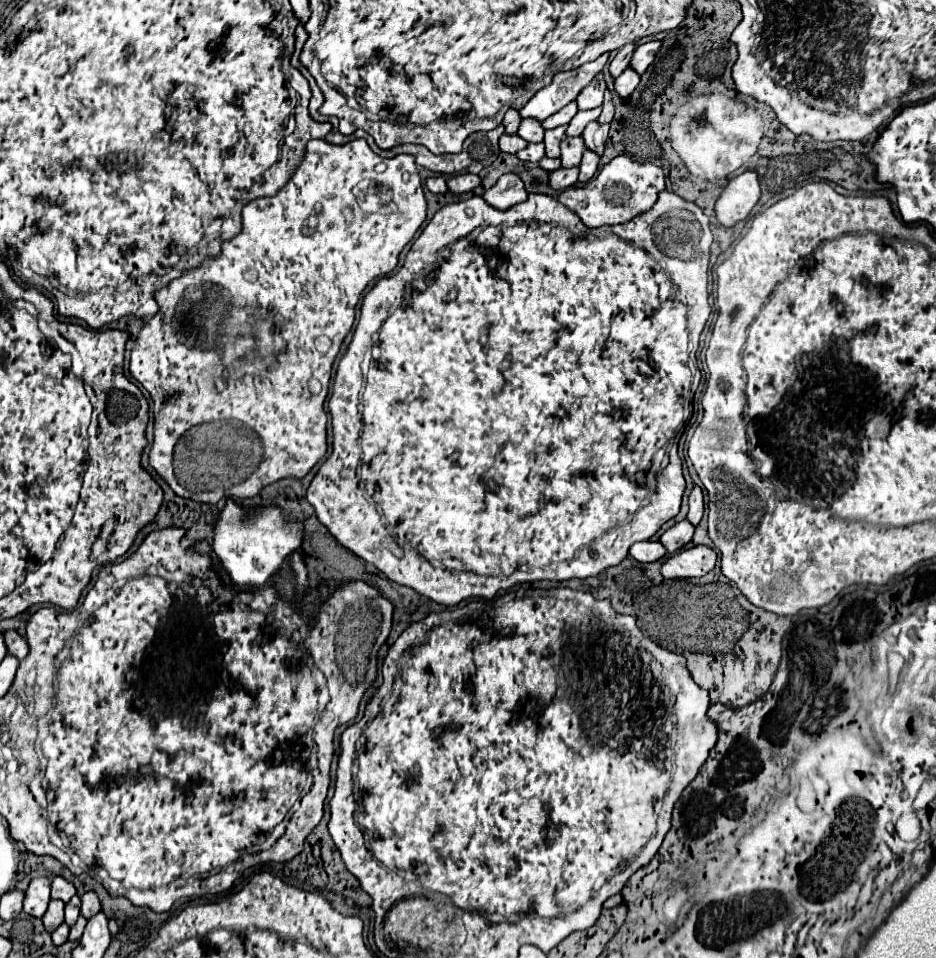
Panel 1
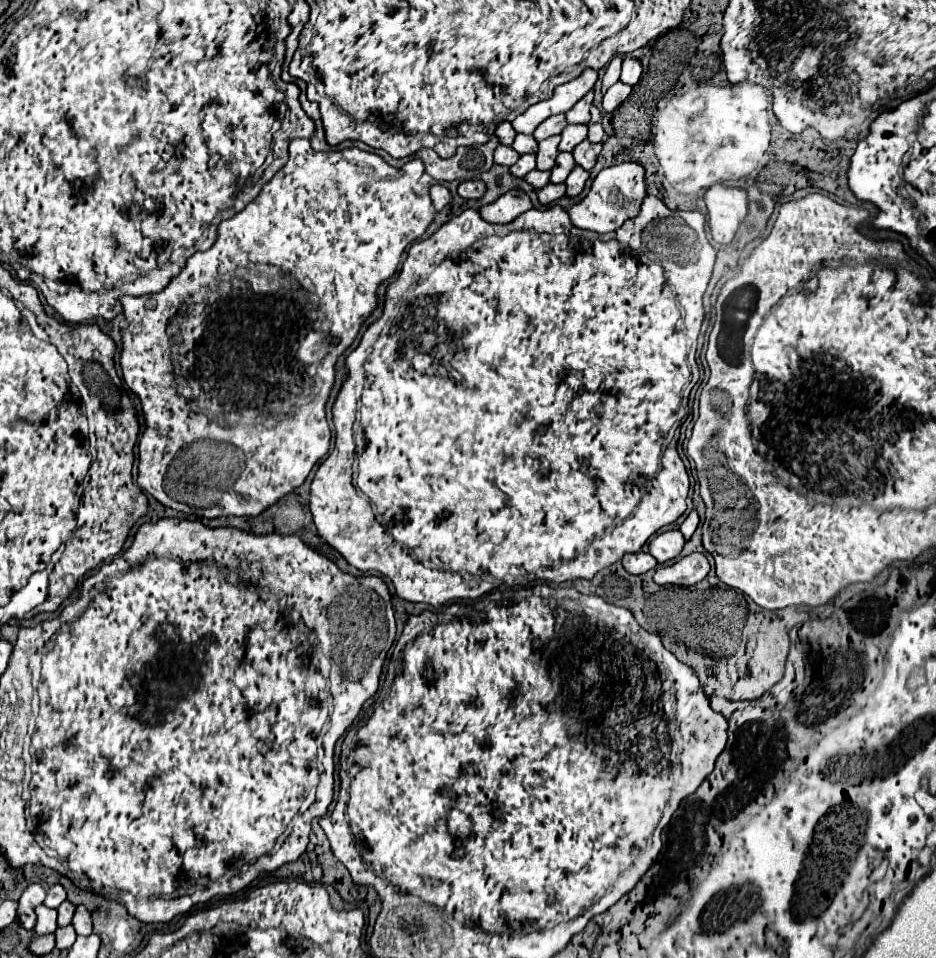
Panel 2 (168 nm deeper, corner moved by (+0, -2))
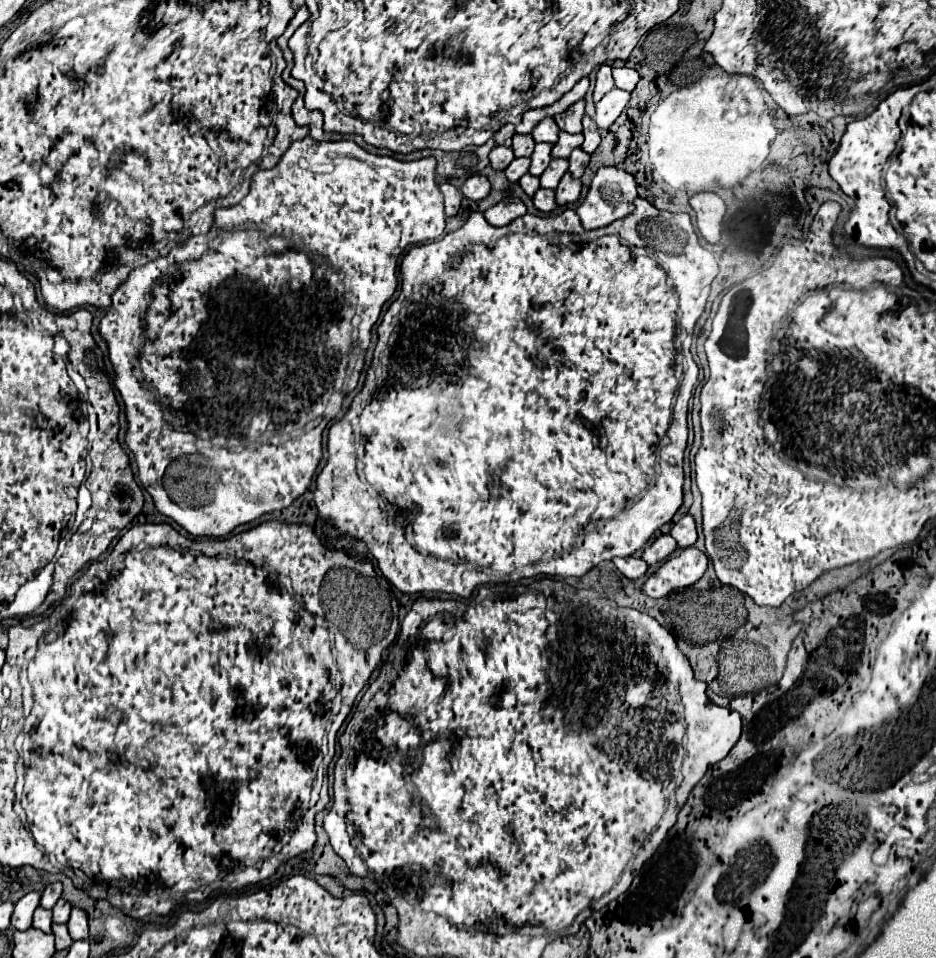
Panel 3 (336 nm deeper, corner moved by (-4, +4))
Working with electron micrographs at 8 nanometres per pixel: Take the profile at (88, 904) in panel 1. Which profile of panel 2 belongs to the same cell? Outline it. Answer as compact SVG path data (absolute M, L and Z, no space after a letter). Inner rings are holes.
M76 906L72 926L76 928L76 934L84 934L84 936L92 934L92 914L88 914L86 906Z

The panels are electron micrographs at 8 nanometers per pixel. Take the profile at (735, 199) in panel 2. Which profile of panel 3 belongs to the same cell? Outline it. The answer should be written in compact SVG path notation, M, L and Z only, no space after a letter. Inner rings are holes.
M702 192L690 198L690 206L696 212L696 230L702 236L702 240L706 240L708 244L716 244L724 228L724 200L714 192Z

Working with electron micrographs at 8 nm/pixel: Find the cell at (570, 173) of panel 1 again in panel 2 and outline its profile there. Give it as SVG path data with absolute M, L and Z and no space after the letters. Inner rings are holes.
M560 182L560 184L548 184L548 186L544 186L544 188L540 188L538 190L538 200L542 202L542 204L552 204L554 200L558 200L558 198L562 198L566 194L566 186L564 186L564 182Z

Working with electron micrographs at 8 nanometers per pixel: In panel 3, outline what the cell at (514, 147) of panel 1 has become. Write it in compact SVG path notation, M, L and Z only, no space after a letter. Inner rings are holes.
M494 146L490 152L490 166L494 170L506 170L512 160L514 160L514 154L506 146Z

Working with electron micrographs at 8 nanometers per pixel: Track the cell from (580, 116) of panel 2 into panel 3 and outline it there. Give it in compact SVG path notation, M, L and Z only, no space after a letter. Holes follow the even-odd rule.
M584 100L572 104L564 114L556 114L556 124L560 130L570 132L570 134L578 134L582 130L582 116L584 116Z

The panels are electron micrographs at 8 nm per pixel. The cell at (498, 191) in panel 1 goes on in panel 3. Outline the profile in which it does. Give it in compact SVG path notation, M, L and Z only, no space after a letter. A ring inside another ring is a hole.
M502 200L500 204L488 208L484 212L484 218L492 226L506 226L524 214L526 214L526 206L520 200Z

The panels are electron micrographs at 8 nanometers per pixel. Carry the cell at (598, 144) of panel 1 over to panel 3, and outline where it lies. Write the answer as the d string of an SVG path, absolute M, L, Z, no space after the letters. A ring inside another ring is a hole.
M576 148L570 158L568 158L568 172L574 176L574 178L580 178L584 174L584 168L588 166L588 160L590 160L590 154L582 152L582 148Z

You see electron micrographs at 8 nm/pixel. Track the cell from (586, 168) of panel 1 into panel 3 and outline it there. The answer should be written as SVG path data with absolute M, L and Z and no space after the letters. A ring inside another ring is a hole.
M568 172L562 176L558 188L556 188L556 204L558 206L566 206L566 204L572 204L578 200L580 196L580 180L574 180Z

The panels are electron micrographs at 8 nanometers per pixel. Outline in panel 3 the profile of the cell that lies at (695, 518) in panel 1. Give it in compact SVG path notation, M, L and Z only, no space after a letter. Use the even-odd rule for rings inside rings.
M690 514L682 516L670 530L670 536L676 540L676 544L680 548L688 548L696 542L696 524L694 524L694 518Z

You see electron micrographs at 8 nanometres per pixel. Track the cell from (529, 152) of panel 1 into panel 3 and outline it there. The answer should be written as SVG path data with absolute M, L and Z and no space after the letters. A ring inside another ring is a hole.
M516 158L516 160L504 170L504 174L506 174L506 178L508 178L510 182L518 182L518 180L528 172L528 166L530 166L530 158Z

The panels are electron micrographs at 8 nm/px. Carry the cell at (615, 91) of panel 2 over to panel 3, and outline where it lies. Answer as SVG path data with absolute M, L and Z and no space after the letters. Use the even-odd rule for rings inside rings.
M612 88L598 104L596 104L596 114L594 114L594 122L598 126L598 130L608 130L614 120L622 114L622 110L626 108L630 100L630 92L624 92L620 88Z

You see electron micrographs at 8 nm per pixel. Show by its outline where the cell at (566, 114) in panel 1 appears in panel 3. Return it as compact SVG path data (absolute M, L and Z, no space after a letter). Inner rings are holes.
M544 118L534 130L532 130L532 138L534 142L548 142L554 144L554 140L558 140L558 128L556 122L552 118Z

